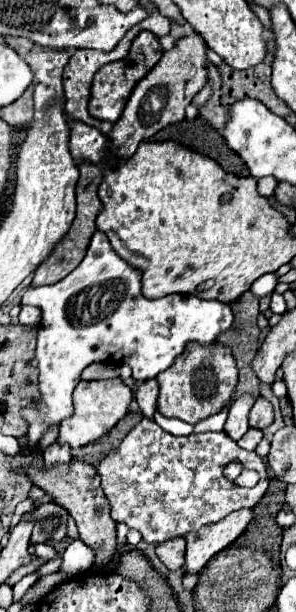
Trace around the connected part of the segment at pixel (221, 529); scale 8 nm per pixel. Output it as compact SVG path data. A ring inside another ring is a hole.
M244 508L232 512L228 518L214 522L210 526L202 526L200 530L186 534L184 540L188 544L186 548L186 572L200 572L208 560L228 548L238 536L246 532L250 522L254 520L254 510Z

